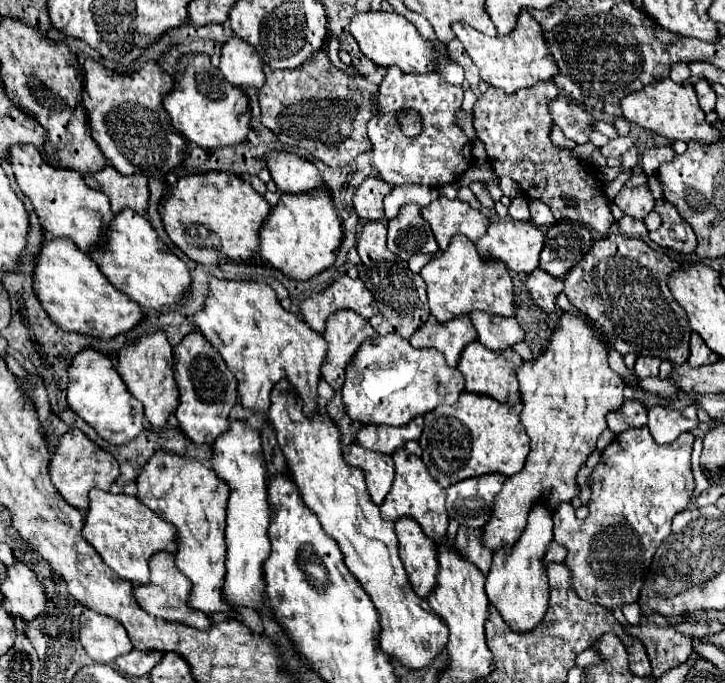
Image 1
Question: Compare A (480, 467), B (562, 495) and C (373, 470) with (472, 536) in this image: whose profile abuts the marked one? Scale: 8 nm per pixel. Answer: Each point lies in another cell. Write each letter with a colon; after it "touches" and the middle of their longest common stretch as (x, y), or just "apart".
A: apart
B: touches (485, 545)
C: apart

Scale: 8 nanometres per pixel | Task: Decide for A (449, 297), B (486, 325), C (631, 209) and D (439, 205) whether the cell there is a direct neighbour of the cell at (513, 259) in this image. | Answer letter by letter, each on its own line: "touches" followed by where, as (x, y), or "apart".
A: touches (489, 260)
B: apart
C: apart
D: touches (484, 234)

